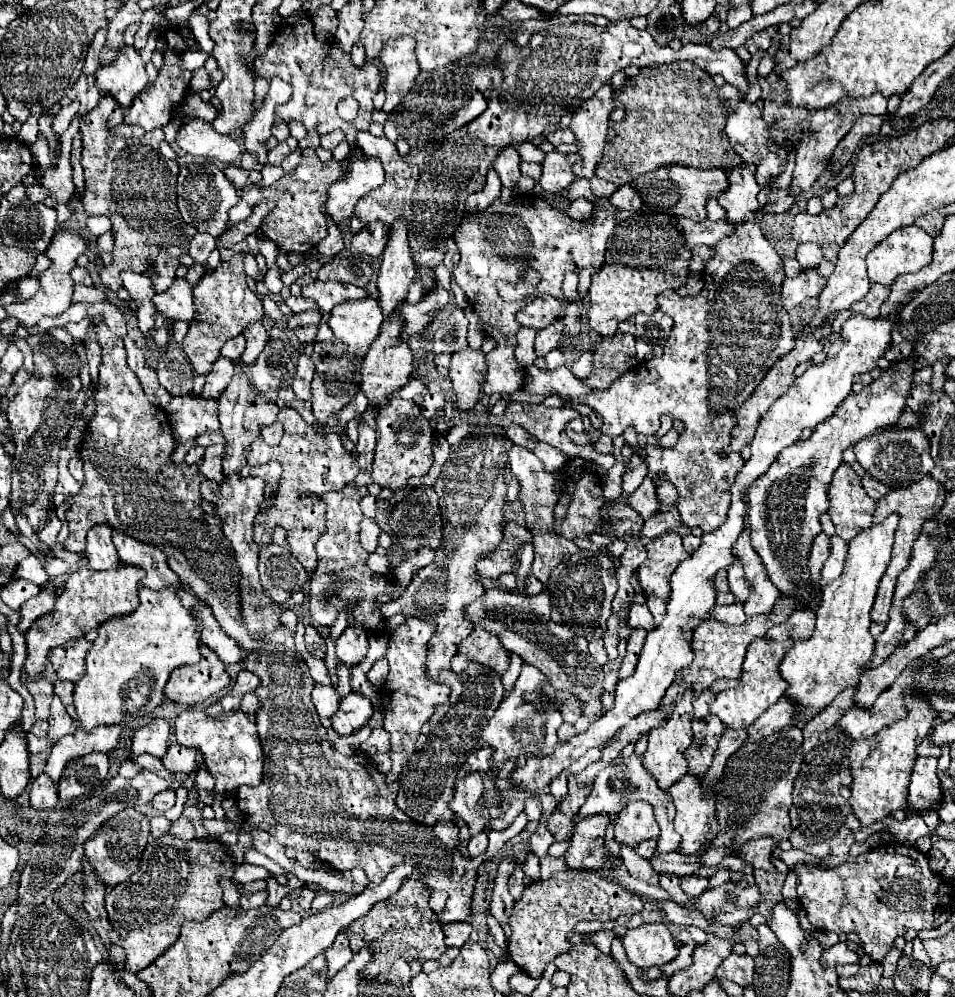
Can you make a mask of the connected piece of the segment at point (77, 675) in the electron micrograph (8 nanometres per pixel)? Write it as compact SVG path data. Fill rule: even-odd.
M71 639L71 643L65 643L63 647L55 647L51 651L49 661L55 667L55 673L61 681L79 681L85 675L85 657L91 649L91 643L81 639Z

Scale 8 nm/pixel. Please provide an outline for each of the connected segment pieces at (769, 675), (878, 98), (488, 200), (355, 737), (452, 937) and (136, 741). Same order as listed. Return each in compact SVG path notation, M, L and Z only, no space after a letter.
M755 639L749 645L747 655L745 655L743 671L739 677L741 685L735 689L727 689L727 691L717 693L715 701L711 703L709 713L717 715L721 719L721 723L729 729L747 729L767 707L777 703L779 697L785 693L787 681L783 681L779 675L779 663L783 661L785 653L787 653L785 643L769 641L769 639Z
M875 93L871 97L859 97L859 99L841 99L839 103L833 103L825 109L813 111L809 117L809 127L803 131L799 143L797 143L797 167L793 171L793 183L791 183L791 191L799 197L803 193L807 193L813 185L813 181L819 177L821 171L825 171L829 155L833 155L837 143L849 133L849 129L853 127L853 123L861 117L861 115L885 115L887 113L887 99L883 99L883 95Z
M489 171L489 173L487 173L487 185L485 185L479 193L471 195L471 199L467 199L465 211L467 211L467 213L479 213L479 211L485 211L499 195L501 195L499 175L495 175L495 171Z
M369 726L361 728L349 737L341 737L333 729L327 731L327 741L340 753L354 754L359 750L360 745L366 741L372 733Z
M451 923L451 925L445 925L443 929L445 929L447 947L461 947L471 935L469 923Z
M153 719L147 727L133 735L133 757L149 753L157 759L163 759L169 747L169 735L169 723L165 719Z

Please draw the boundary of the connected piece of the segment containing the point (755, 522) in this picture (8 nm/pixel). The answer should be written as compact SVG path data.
M911 359L897 361L893 367L885 369L883 375L867 389L851 393L827 421L817 425L807 441L799 441L783 449L767 473L755 479L749 487L751 543L763 559L773 585L805 609L811 609L809 605L813 599L809 551L815 535L821 533L819 517L829 509L827 483L841 465L841 453L847 447L899 421L905 409L907 391L911 389L913 373L915 367L911 367Z

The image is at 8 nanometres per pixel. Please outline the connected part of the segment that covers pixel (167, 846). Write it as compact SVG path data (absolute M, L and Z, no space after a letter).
M163 835L159 839L151 837L147 851L143 853L143 867L139 869L139 873L135 873L127 883L113 887L105 897L107 919L113 925L113 929L119 933L119 947L123 947L127 955L125 971L139 973L141 969L151 965L163 951L167 951L179 939L179 929L183 925L183 919L201 923L211 913L219 911L223 907L223 893L219 881L231 877L233 877L233 861L223 851L221 843L219 843L219 851L215 845L215 849L205 853L205 839L179 843L179 839L171 839L171 835Z

